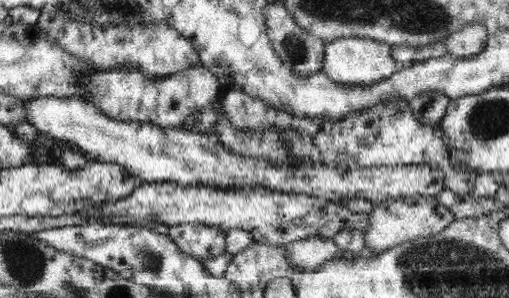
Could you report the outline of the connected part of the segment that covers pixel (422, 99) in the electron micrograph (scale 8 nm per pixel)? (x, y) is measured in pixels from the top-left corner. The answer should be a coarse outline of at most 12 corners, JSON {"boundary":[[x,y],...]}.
{"boundary":[[423,92],[411,100],[420,124],[438,126],[451,98],[442,92]]}

